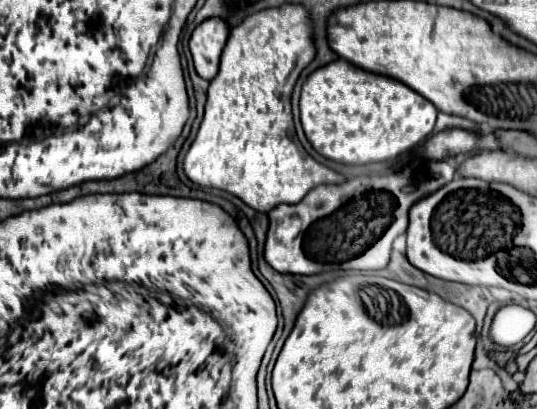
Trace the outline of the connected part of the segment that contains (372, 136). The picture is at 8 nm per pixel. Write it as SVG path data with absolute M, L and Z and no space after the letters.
M344 59L310 73L300 95L300 121L310 145L346 165L396 159L432 133L436 115L438 109L404 83L362 71Z

